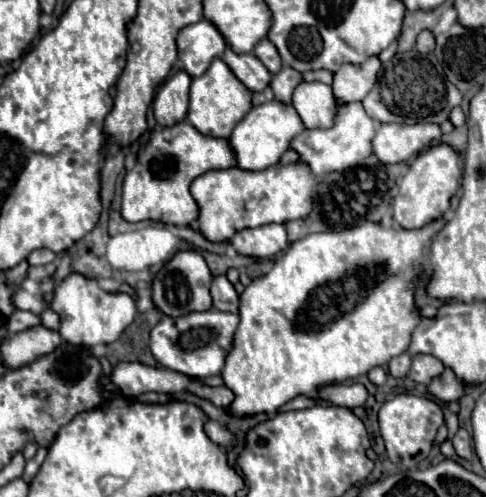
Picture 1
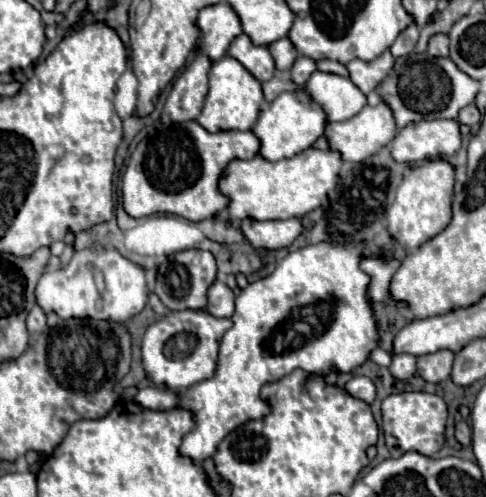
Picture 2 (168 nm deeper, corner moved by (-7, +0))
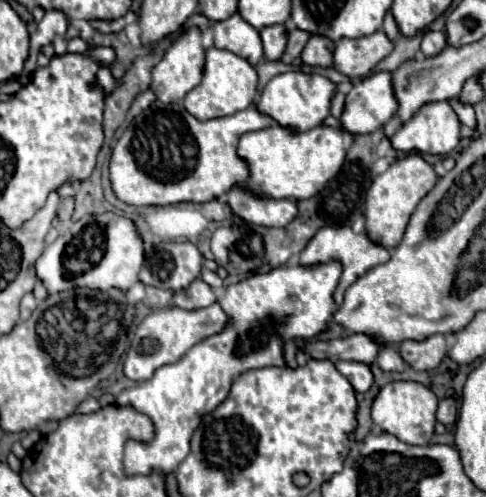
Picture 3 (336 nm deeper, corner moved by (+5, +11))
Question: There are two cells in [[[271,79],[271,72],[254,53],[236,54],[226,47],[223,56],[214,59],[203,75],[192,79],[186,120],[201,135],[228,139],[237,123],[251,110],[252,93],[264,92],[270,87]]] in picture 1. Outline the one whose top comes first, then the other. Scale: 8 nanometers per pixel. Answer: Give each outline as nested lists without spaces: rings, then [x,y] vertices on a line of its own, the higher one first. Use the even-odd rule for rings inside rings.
[[[226,47],[222,59],[249,92],[264,92],[265,88],[270,87],[271,72],[254,53],[236,54],[231,48]]]
[[[217,57],[205,73],[193,78],[190,87],[190,101],[186,120],[201,135],[213,138],[230,138],[237,123],[245,118],[252,107],[252,93],[233,75],[222,57]]]

